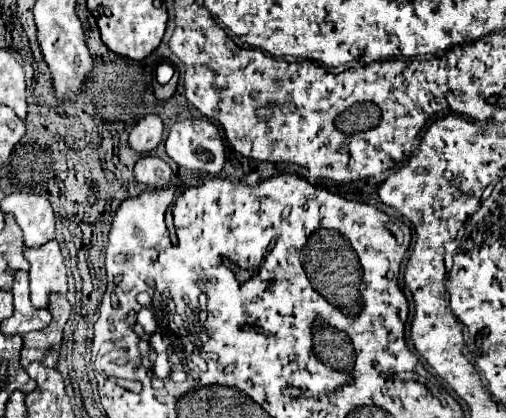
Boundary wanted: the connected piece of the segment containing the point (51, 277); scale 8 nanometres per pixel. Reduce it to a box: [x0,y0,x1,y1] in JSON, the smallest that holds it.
[24,240,68,308]

